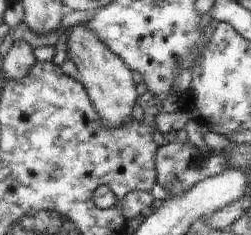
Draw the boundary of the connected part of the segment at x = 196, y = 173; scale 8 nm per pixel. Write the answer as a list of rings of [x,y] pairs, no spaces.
[[[175,141],[173,143],[164,143],[159,146],[155,159],[156,182],[159,183],[166,191],[170,192],[172,196],[184,193],[188,189],[192,189],[196,183],[200,183],[208,177],[214,177],[218,173],[222,173],[228,165],[228,157],[226,157],[226,150],[214,151],[210,150],[207,153],[193,144],[181,143]]]

